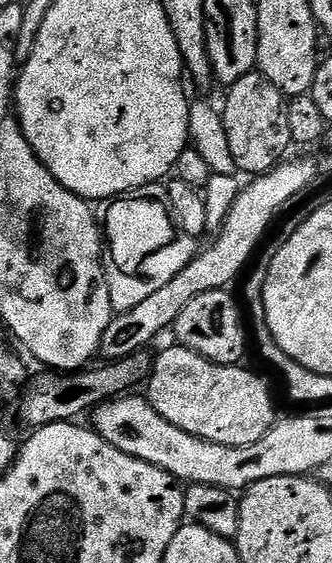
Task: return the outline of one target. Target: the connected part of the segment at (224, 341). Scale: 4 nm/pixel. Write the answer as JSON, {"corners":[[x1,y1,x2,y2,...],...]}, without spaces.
{"corners":[[226,289,213,292,201,292,197,300,189,300,185,308,181,308,181,316,177,316,173,327,174,341,187,350,201,355,205,360,217,363,218,366,237,366,247,354,249,346,249,330,245,325,245,314,240,303]]}

